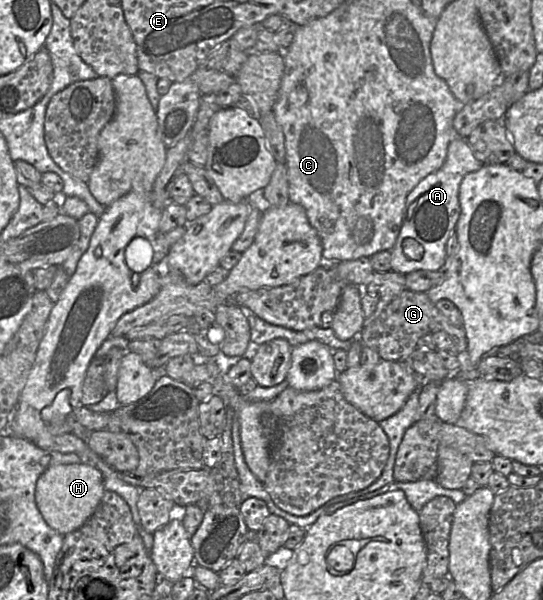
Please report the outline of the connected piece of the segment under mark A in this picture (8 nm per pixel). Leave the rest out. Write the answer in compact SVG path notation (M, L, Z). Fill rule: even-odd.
M465 138L453 139L442 167L426 176L406 197L404 217L395 244L390 250L391 271L406 275L416 270L442 271L446 262L446 243L455 231L460 216L459 188L464 176L479 170L484 164L475 158ZM411 238L423 247L420 260L408 259L402 249L403 240Z

